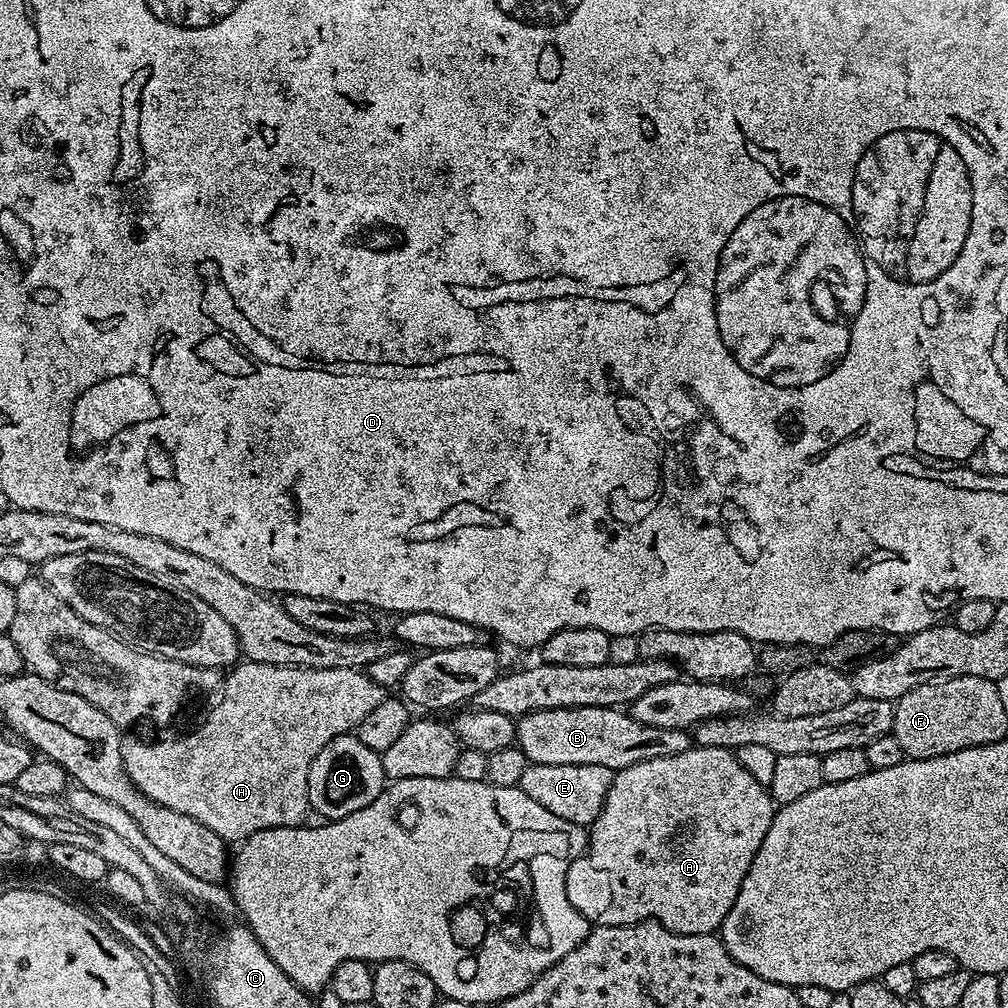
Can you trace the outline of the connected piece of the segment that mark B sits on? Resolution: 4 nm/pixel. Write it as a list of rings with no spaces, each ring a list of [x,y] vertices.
[[[582,706],[581,708],[551,708],[527,712],[516,720],[515,747],[526,754],[529,764],[542,766],[606,766],[619,770],[626,766],[634,766],[638,762],[646,762],[650,758],[666,758],[674,754],[682,754],[693,747],[694,741],[685,729],[663,728],[662,726],[646,726],[638,722],[627,711],[620,708],[599,708],[598,706]]]

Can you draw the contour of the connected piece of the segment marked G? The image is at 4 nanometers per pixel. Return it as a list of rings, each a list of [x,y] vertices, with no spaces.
[[[359,735],[339,736],[326,742],[326,746],[322,746],[322,750],[318,750],[318,758],[314,758],[314,762],[310,762],[308,802],[312,810],[318,811],[327,820],[341,820],[346,818],[346,814],[354,814],[354,810],[362,810],[362,806],[370,806],[370,802],[374,802],[374,798],[378,798],[378,794],[382,794],[385,783],[386,777],[382,770],[380,753],[370,750],[370,746],[362,746]]]

